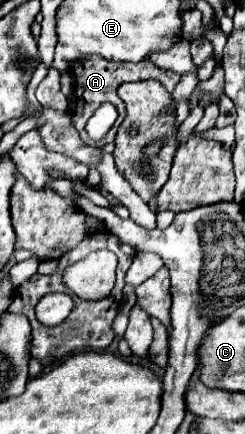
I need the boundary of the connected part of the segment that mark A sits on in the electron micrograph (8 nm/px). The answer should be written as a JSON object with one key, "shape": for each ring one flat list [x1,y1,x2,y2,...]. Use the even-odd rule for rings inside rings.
{"shape":[[86,55,80,57,70,71,74,71,74,93,72,93,72,125,76,127,76,131,80,133,82,141,86,145,94,145,98,147,96,141,92,141,88,135,84,135,84,125,86,121,92,117,92,113,102,105,102,103,112,103,116,109,124,109,124,103,120,101,120,97,116,95,116,89,126,83,126,81,144,81,144,79,160,79,160,83,168,89,174,91,174,87,178,85,180,77,174,71,166,71,166,69,158,69,154,63,140,61,140,63,116,63,116,61,106,61,100,59,100,55]]}

